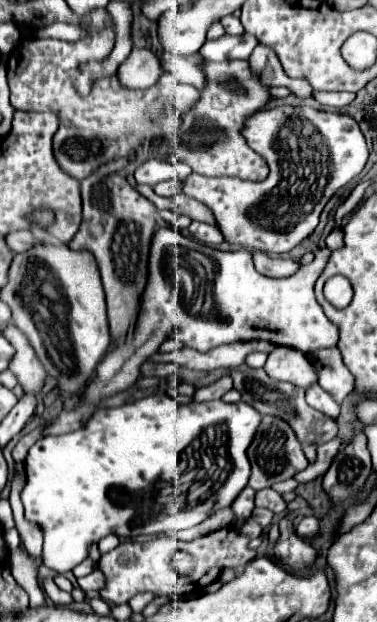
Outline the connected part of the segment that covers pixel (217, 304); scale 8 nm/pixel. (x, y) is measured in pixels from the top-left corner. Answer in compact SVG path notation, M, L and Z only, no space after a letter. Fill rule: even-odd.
M158 227L150 243L148 283L140 297L136 325L130 329L124 343L110 351L98 365L96 379L90 381L92 387L88 385L84 391L86 403L76 411L62 411L52 425L42 429L44 435L62 435L80 429L102 399L128 389L138 379L138 367L156 353L160 343L172 333L182 345L198 351L250 339L266 339L304 353L336 347L338 327L328 323L328 317L314 297L314 283L328 255L330 249L320 247L314 253L314 261L302 265L292 277L268 279L254 269L252 255L244 249L228 253L216 251L180 235L174 227ZM262 329L270 333L258 332Z

